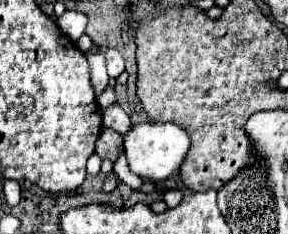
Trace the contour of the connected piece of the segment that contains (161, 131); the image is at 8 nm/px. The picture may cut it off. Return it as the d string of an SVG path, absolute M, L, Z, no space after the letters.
M141 123L125 133L125 157L135 175L145 181L165 181L175 175L189 151L189 137L175 123Z

